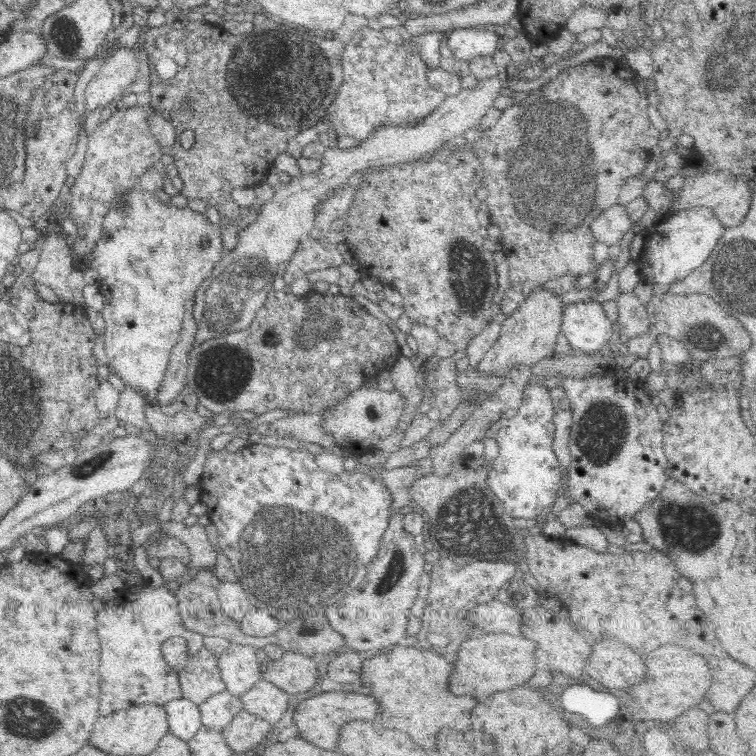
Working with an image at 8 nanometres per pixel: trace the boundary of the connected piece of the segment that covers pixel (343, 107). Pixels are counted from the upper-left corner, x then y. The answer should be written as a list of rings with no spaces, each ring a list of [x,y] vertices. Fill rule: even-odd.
[[[364,27],[360,29],[353,37],[345,41],[345,48],[341,54],[342,58],[342,88],[338,88],[338,96],[334,96],[334,108],[330,108],[329,114],[329,124],[333,125],[333,131],[337,132],[339,135],[352,136],[355,140],[366,140],[378,126],[403,126],[408,124],[422,124],[423,120],[426,120],[426,116],[430,112],[434,111],[435,108],[438,108],[442,101],[446,98],[445,93],[440,90],[434,89],[430,83],[428,83],[428,76],[426,72],[429,69],[426,66],[426,63],[421,59],[421,56],[418,52],[408,50],[404,48],[402,43],[392,43],[389,42],[385,37],[383,37],[380,31],[371,29],[370,27]]]

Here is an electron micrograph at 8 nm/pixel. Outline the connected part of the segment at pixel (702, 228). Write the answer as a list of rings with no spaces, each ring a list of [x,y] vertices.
[[[695,207],[670,214],[659,231],[655,239],[648,241],[644,258],[638,258],[638,263],[641,260],[646,262],[642,270],[644,279],[652,281],[652,284],[663,284],[661,287],[666,292],[671,284],[684,280],[695,268],[704,264],[725,234],[720,219],[711,209],[705,207]]]

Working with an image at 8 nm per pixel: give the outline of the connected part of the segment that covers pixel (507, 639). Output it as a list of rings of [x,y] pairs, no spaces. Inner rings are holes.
[[[484,634],[480,638],[464,641],[458,650],[458,662],[454,664],[454,674],[450,676],[450,690],[454,694],[470,694],[474,698],[486,698],[492,692],[514,688],[536,672],[536,664],[532,658],[532,646],[524,638],[512,638],[508,634]],[[518,651],[524,652],[528,658],[518,660]]]

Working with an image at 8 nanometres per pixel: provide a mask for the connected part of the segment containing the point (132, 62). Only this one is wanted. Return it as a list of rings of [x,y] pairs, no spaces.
[[[122,47],[108,57],[85,88],[85,101],[94,108],[102,108],[116,100],[138,74],[135,51]]]

